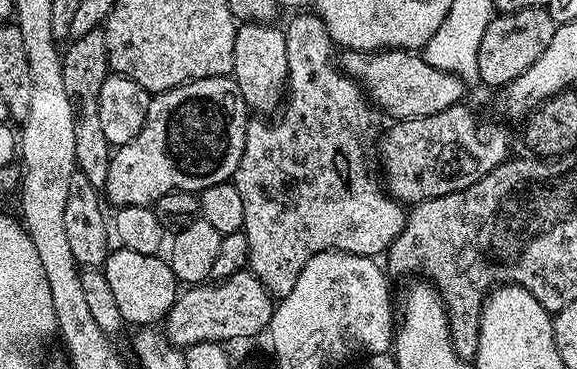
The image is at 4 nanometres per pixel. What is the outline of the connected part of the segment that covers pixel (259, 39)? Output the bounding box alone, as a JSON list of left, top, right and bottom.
[232,22,289,114]

